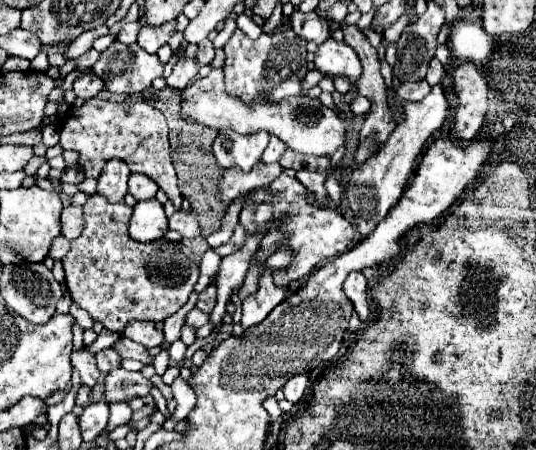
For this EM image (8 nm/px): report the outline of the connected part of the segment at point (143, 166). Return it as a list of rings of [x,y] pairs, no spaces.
[[[101,98],[87,100],[79,110],[69,112],[61,122],[61,148],[81,154],[87,178],[99,178],[103,166],[111,158],[123,160],[133,172],[143,172],[165,190],[167,198],[181,208],[181,192],[177,188],[175,168],[169,156],[169,128],[165,116],[147,102],[107,102]]]

